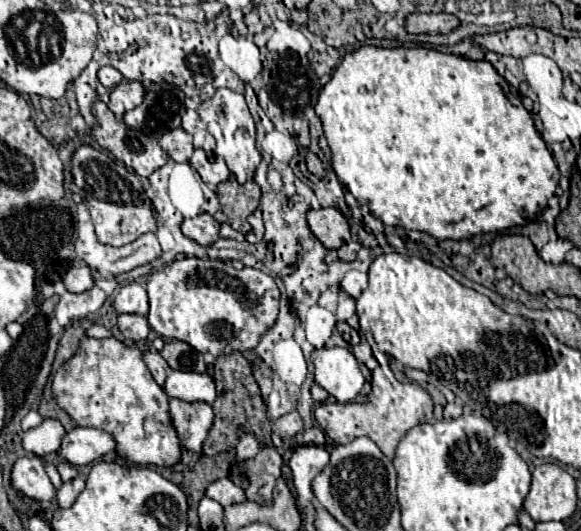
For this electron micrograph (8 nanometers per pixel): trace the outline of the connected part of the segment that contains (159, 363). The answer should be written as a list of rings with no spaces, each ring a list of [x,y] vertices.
[[[155,349],[145,351],[145,353],[143,353],[143,361],[147,363],[147,367],[149,367],[153,379],[163,387],[163,385],[165,385],[165,379],[167,379],[167,373],[169,373],[171,369],[169,369],[167,361],[161,357],[161,353],[155,351]]]

